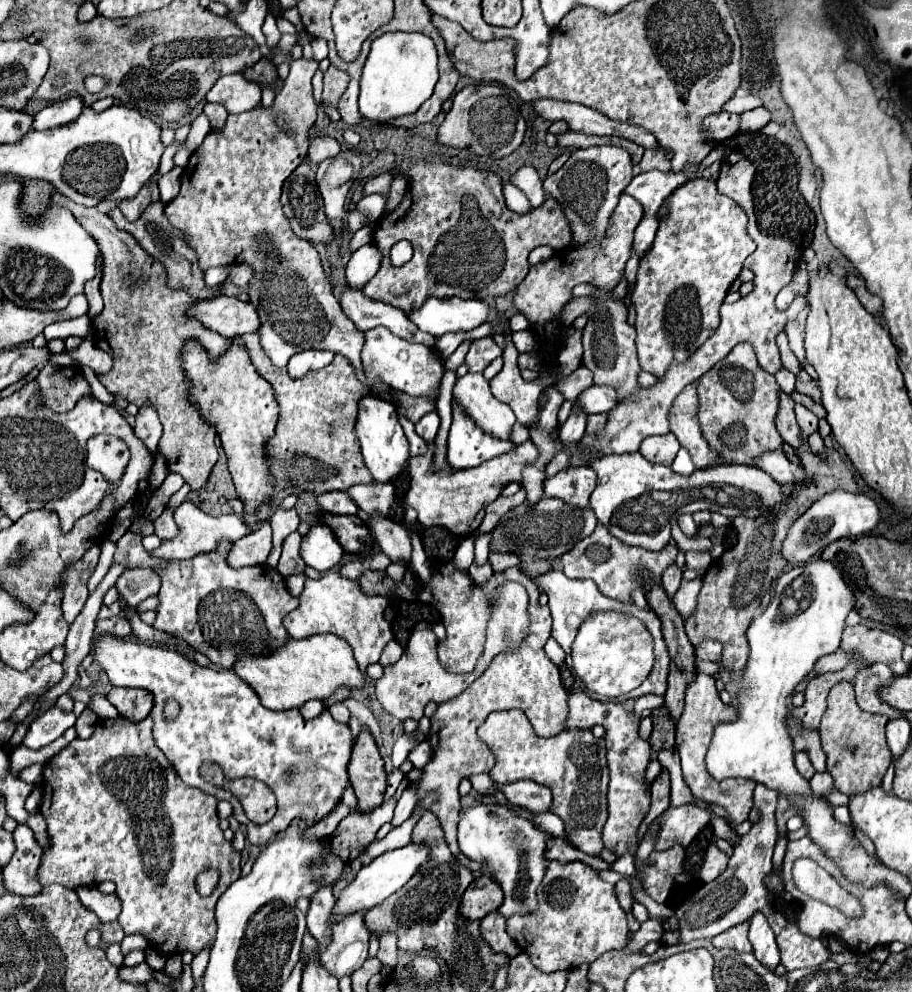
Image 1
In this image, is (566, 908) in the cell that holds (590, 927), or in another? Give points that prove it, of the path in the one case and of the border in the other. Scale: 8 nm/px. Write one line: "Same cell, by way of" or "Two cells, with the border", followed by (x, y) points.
Same cell, by way of (584, 910)

